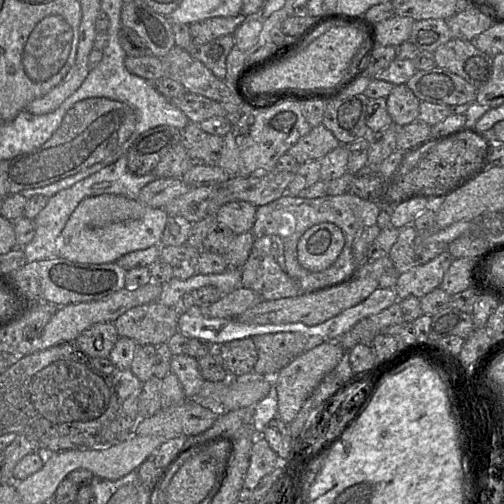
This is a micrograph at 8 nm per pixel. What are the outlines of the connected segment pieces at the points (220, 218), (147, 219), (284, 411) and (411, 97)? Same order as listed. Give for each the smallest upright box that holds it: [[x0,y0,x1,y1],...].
[[216,201,257,235],[57,194,168,263],[274,342,345,424],[386,84,420,127]]

